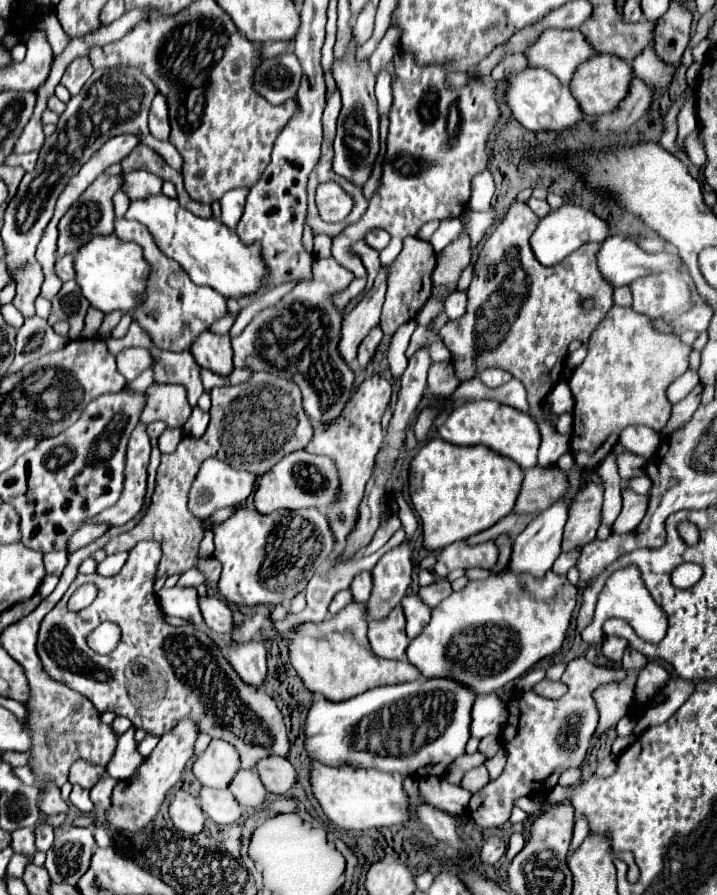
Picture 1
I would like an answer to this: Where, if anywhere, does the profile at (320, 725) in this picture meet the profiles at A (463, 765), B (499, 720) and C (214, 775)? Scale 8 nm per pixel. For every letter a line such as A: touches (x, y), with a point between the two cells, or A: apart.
A: touches (452, 762)
B: touches (470, 716)
C: apart

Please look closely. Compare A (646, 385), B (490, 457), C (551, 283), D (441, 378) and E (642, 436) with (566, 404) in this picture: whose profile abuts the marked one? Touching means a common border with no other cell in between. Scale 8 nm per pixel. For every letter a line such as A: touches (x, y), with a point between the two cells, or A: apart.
A: touches (572, 395)
B: apart
C: touches (552, 389)
D: apart
E: apart

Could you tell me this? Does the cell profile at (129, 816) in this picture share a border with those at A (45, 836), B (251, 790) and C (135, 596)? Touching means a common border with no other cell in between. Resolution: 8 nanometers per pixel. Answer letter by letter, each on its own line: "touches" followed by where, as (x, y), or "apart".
A: apart
B: apart
C: touches (183, 718)

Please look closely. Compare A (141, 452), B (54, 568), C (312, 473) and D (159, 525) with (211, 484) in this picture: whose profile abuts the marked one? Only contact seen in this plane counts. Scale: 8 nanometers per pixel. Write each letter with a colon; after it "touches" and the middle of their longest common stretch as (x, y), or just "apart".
A: apart
B: apart
C: touches (255, 483)
D: touches (196, 477)

